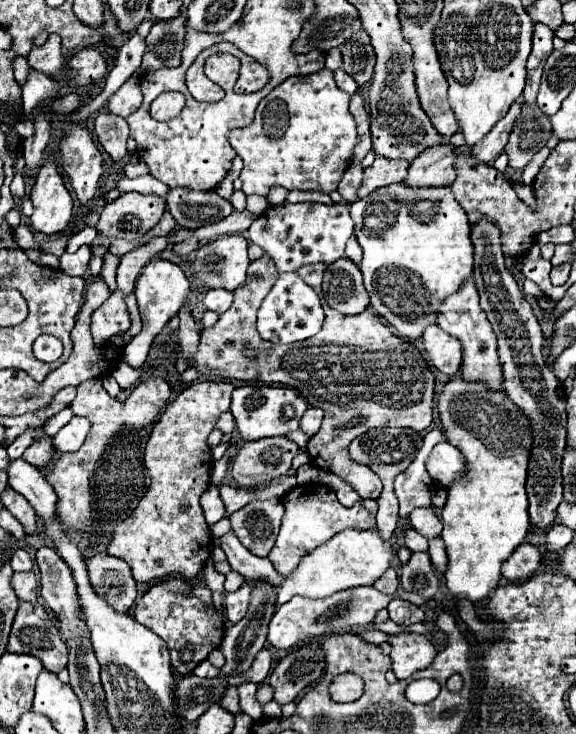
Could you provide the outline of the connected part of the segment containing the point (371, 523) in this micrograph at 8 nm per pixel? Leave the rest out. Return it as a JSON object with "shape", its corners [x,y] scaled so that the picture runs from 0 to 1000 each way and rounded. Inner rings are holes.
{"shape":[[[528,659],[528,662],[514,662],[507,665],[493,678],[493,703],[490,703],[490,717],[479,733],[479,741],[469,752],[469,766],[479,771],[479,777],[486,782],[503,782],[514,768],[521,766],[521,760],[545,749],[549,744],[556,744],[559,738],[573,736],[580,728],[601,722],[601,719],[615,719],[615,722],[639,722],[653,717],[649,703],[635,695],[632,684],[618,684],[611,692],[597,692],[580,668],[573,668],[563,659]]]}

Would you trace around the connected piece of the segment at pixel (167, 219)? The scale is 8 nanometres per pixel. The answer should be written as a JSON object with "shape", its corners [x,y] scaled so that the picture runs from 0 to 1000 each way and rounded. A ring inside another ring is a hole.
{"shape":[[[288,286],[285,294],[281,294],[281,300],[250,322],[250,330],[264,327],[264,324],[271,324],[271,322],[292,322],[295,316],[302,316],[302,311],[306,311],[306,300],[302,300],[299,292]]]}

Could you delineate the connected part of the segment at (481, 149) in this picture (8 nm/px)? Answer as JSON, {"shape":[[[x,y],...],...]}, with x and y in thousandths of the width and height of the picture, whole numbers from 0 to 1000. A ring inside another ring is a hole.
{"shape":[[[892,139],[889,144],[885,144],[885,153],[833,191],[833,193],[826,193],[826,199],[819,199],[816,202],[816,210],[830,218],[830,221],[854,221],[872,204],[875,204],[875,199],[878,199],[878,193],[882,193],[882,183],[885,183],[885,177],[889,177],[889,172],[892,172],[892,163],[896,163],[896,158],[903,155],[903,142],[899,139]]]}

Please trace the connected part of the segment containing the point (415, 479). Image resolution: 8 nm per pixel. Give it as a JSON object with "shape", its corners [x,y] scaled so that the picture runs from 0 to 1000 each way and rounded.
{"shape":[[[753,583],[740,591],[736,608],[726,616],[726,621],[719,624],[719,629],[688,651],[684,665],[688,665],[688,676],[694,681],[694,706],[708,706],[719,692],[750,687],[747,684],[750,651],[740,643],[740,624],[760,602],[771,602],[771,591],[764,589],[764,583]]]}

